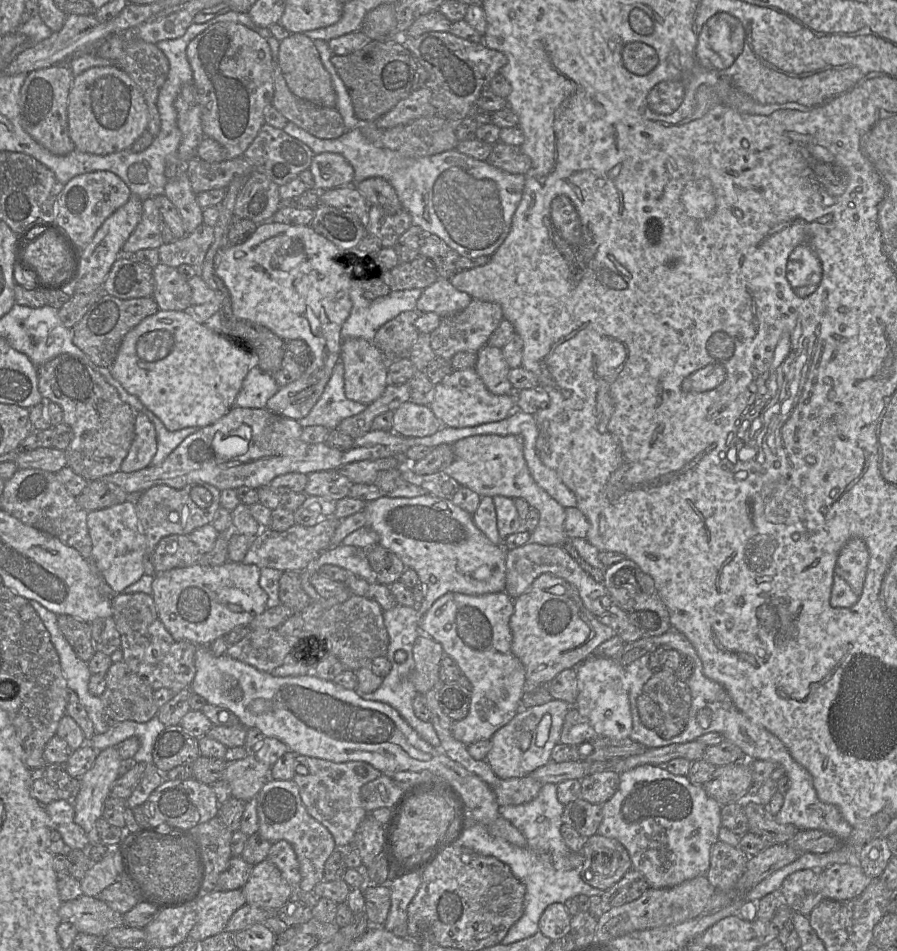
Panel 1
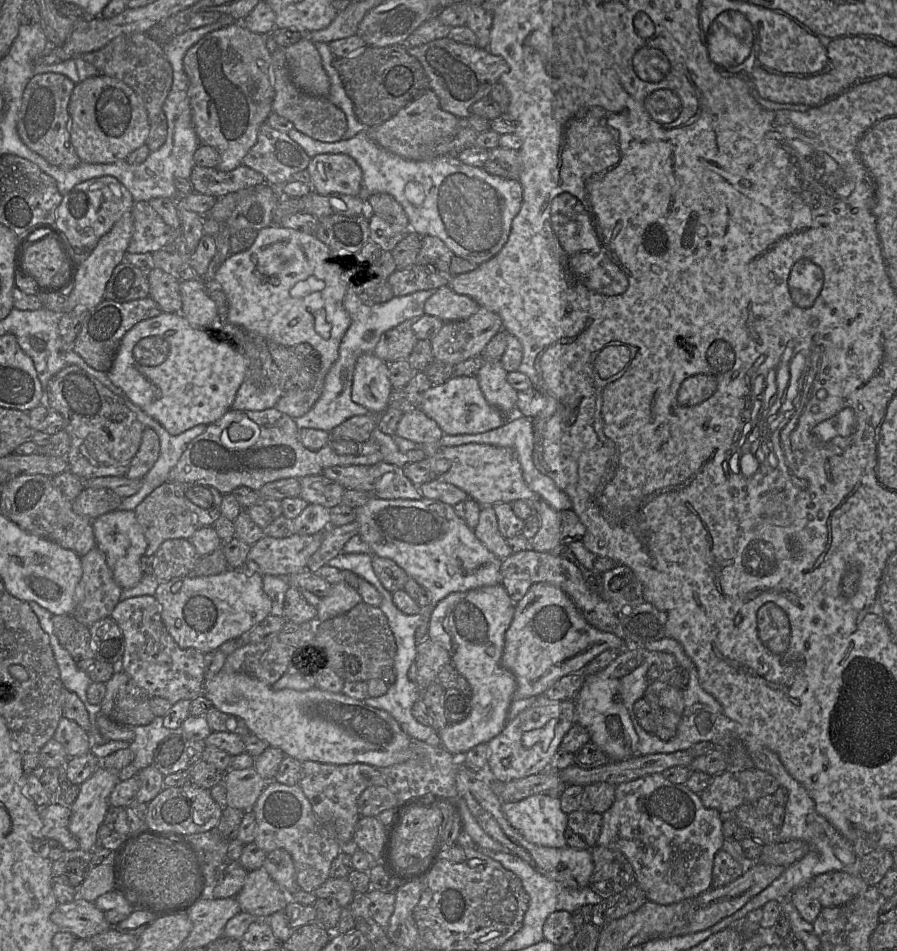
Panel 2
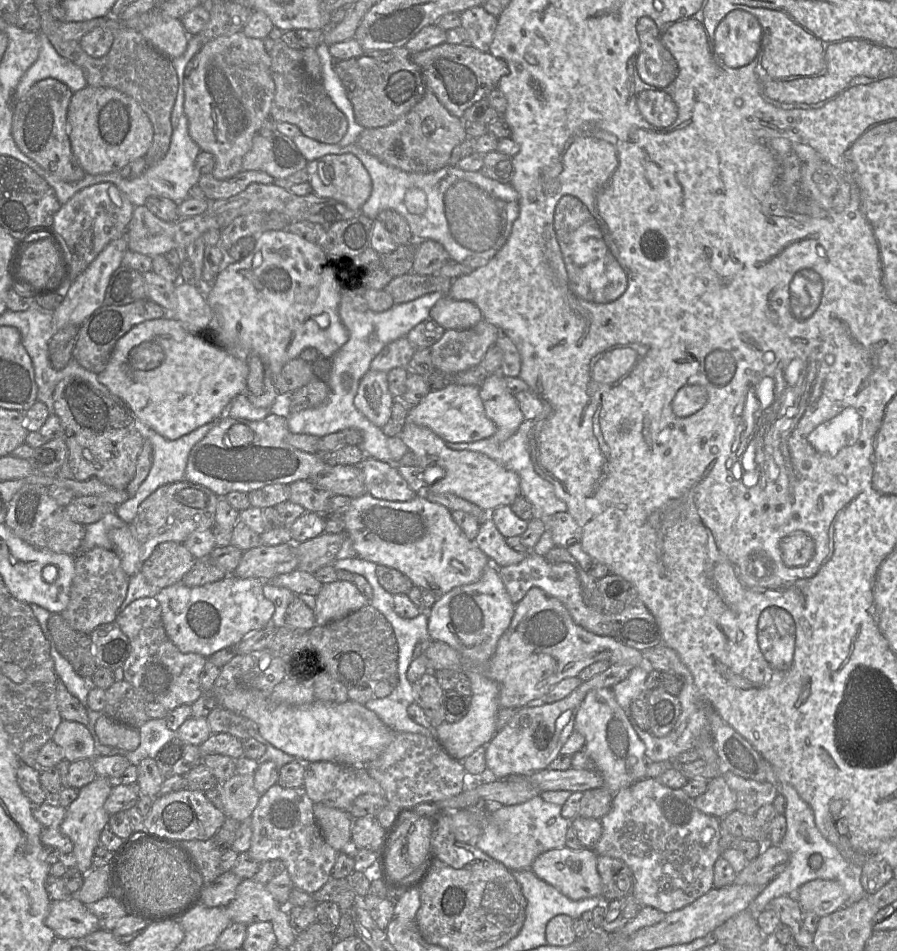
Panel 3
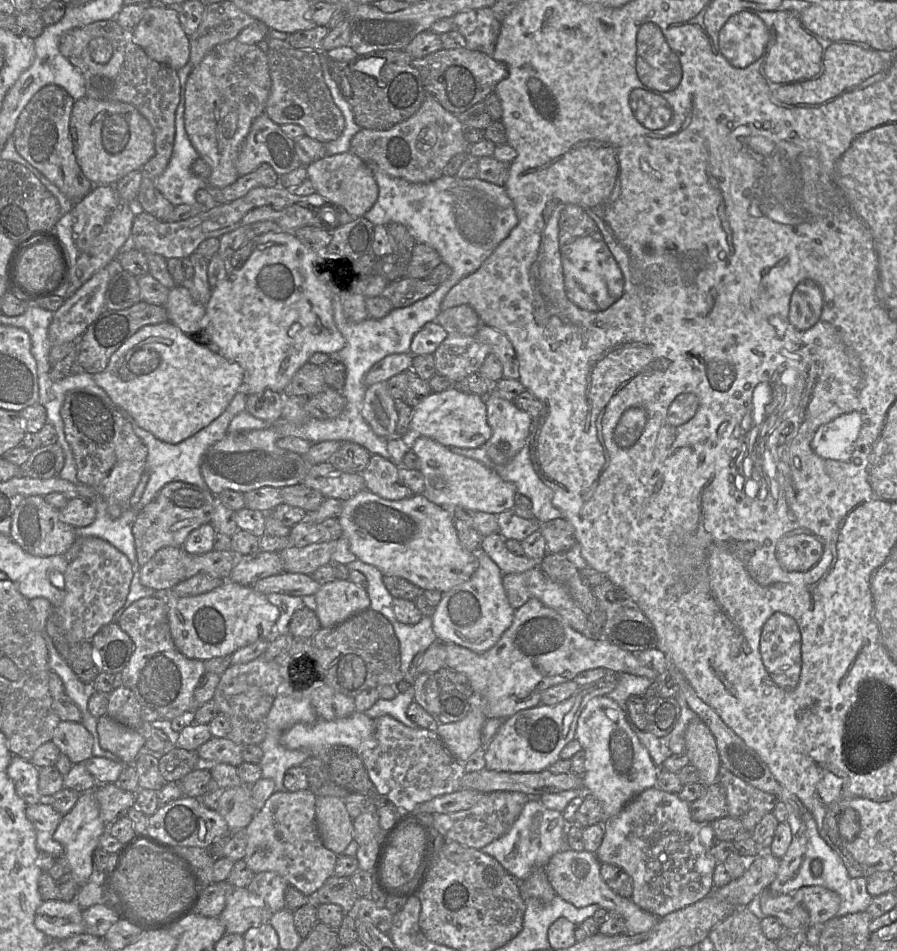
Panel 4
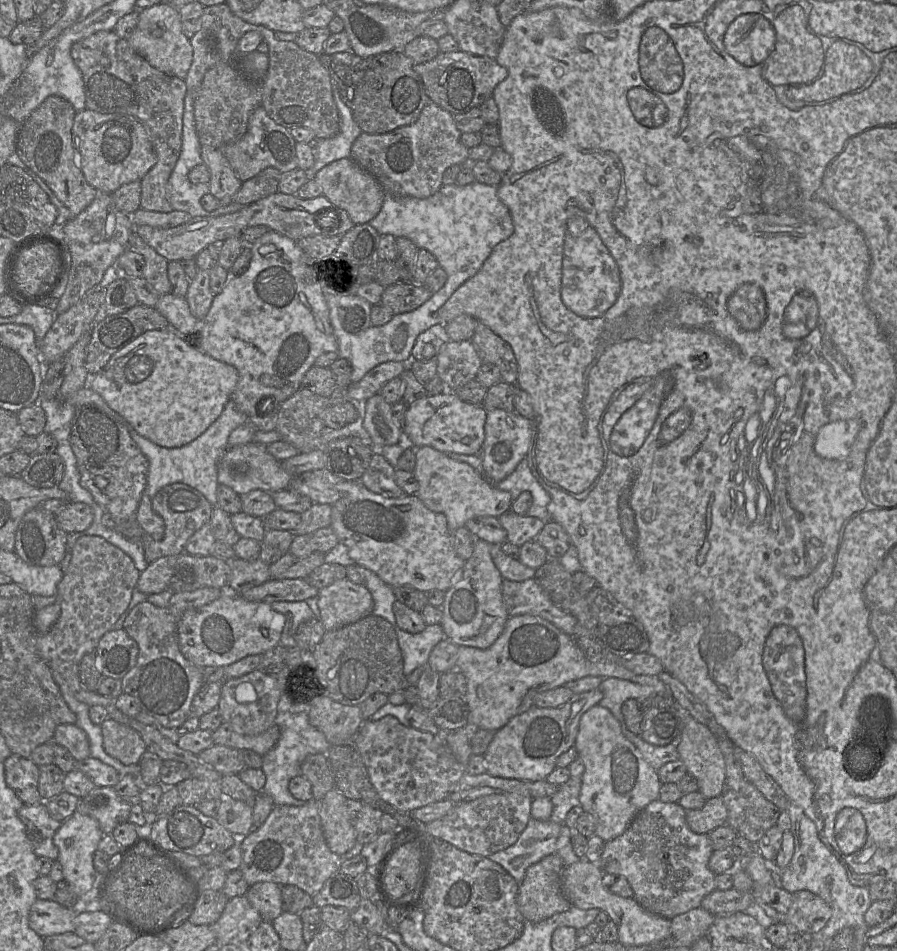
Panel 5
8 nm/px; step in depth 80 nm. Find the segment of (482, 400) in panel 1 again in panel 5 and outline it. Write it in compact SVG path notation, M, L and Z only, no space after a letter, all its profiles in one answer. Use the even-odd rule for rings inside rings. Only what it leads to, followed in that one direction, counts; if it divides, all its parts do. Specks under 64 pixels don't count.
M454 392L426 396L408 406L403 433L414 449L429 446L446 454L481 454L487 411L482 404L462 401Z

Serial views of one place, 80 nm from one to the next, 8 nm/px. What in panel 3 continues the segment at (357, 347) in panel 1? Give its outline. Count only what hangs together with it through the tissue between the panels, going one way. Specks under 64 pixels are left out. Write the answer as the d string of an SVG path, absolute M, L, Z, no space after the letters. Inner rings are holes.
M369 370L362 377L357 394L354 398L355 407L374 425L383 428L391 417L391 410L395 398L389 391L387 373Z

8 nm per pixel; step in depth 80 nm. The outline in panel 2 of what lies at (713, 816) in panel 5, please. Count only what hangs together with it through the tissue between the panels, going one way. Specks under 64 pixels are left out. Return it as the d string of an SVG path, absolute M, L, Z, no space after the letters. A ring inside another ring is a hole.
M726 770L712 777L709 785L700 793L703 805L728 815L746 803L745 791L735 774Z

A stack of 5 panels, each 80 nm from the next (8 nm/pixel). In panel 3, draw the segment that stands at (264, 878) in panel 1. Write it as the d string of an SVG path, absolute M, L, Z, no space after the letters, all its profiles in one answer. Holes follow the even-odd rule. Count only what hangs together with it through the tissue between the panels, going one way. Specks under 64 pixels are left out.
M254 878L240 882L234 898L226 907L232 922L246 926L271 922L282 908L266 887Z

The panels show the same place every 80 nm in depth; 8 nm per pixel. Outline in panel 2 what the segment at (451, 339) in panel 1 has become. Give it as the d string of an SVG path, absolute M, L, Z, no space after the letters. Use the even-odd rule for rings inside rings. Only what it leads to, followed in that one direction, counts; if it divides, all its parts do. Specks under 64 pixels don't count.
M482 307L468 319L444 322L440 331L430 340L434 359L455 365L481 356L490 340L502 329L500 316Z

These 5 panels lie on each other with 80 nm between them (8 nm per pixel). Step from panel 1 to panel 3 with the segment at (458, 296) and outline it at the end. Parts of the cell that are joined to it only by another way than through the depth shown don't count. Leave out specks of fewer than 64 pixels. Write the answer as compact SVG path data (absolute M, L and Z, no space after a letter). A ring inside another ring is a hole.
M448 295L435 303L429 315L445 330L470 329L483 319L480 309L474 303L454 300Z

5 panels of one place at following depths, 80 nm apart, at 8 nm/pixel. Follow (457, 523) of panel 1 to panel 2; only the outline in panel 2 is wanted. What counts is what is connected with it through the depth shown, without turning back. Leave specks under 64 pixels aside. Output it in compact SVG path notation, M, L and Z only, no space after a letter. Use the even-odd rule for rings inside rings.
M372 496L356 509L356 514L359 535L370 547L370 553L393 560L431 593L430 605L421 608L423 619L415 633L417 645L429 638L430 615L439 601L452 592L501 583L502 560L487 549L449 504L424 497L411 500Z

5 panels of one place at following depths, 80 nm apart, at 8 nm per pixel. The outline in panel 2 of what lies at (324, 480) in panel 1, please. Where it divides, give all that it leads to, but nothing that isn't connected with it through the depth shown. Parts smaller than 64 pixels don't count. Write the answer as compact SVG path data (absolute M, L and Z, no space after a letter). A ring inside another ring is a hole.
M311 475L300 478L299 497L308 504L318 504L328 509L341 503L345 488L339 483L323 476Z

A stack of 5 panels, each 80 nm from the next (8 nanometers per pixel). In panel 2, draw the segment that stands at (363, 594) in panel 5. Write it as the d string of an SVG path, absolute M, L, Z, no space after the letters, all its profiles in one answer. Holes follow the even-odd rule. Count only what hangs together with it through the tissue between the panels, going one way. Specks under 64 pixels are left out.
M346 582L333 584L328 594L319 600L316 622L323 622L335 616L346 613L362 601L357 589Z

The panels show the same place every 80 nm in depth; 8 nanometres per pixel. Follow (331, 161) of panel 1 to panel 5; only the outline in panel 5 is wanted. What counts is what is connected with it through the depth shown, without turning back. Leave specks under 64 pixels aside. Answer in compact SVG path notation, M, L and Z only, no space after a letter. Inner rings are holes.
M351 158L331 162L320 169L313 178L321 187L323 195L337 208L346 211L356 224L369 223L380 212L385 191L378 180Z

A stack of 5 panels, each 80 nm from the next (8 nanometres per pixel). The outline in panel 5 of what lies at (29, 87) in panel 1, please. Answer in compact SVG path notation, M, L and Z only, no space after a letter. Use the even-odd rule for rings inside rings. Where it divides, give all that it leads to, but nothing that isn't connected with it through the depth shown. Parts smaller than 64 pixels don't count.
M49 96L20 124L16 142L16 152L19 158L69 209L71 218L85 210L98 192L86 181L79 168L72 141L75 114L76 111L67 100L59 96Z

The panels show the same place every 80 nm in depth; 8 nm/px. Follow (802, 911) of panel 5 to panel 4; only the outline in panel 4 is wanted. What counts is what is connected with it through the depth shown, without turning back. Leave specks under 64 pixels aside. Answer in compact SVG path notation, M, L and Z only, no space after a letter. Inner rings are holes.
M823 886L802 887L793 896L809 915L809 926L825 924L837 915L840 896Z

